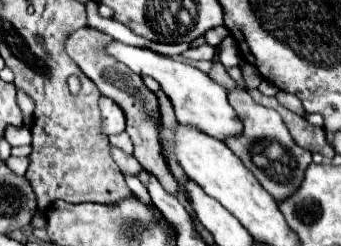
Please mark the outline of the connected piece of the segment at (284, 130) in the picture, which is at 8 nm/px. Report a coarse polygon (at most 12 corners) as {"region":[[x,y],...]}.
{"region":[[244,87],[228,101],[244,129],[224,143],[276,199],[298,189],[312,153]]}

